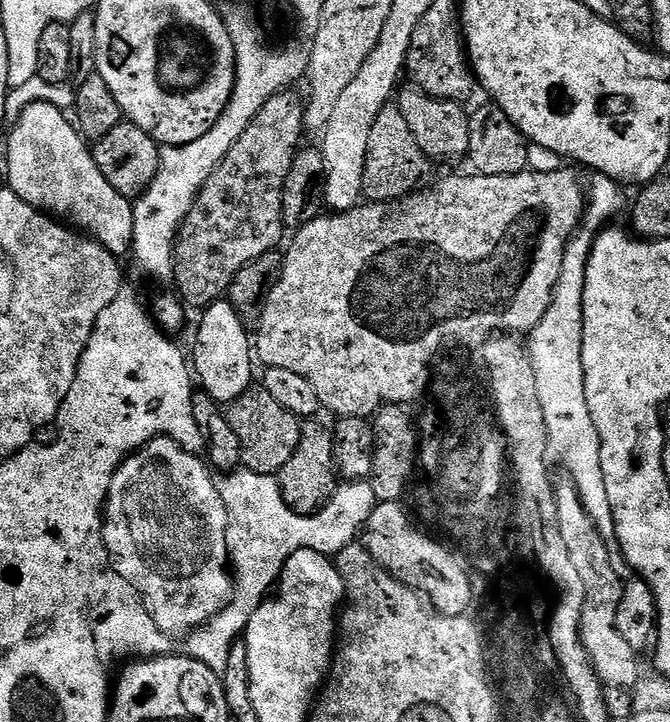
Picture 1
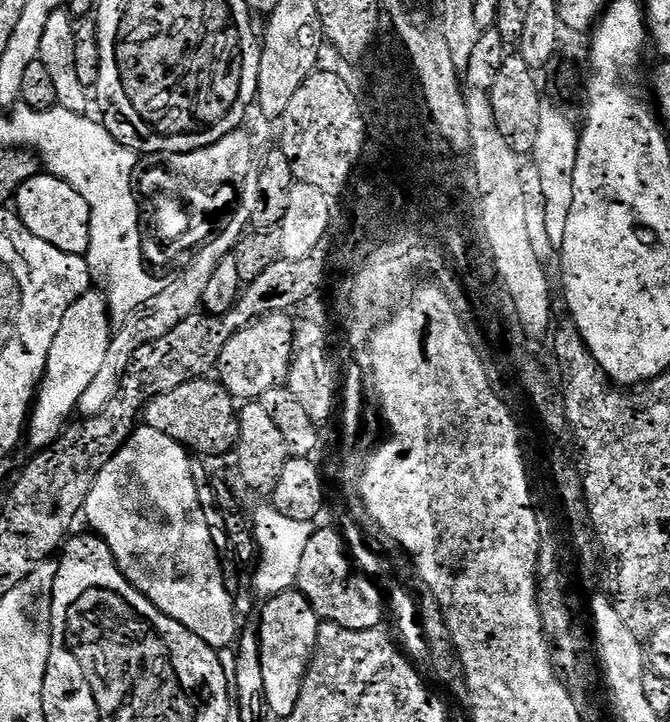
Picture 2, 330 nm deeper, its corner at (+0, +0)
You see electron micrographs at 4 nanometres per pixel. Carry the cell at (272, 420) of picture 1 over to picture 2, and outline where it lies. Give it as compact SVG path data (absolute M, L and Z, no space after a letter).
M216 378L191 380L174 390L170 390L170 394L158 394L158 398L154 398L145 406L142 420L147 427L158 430L158 434L166 434L166 438L178 442L183 448L189 450L197 448L204 456L224 456L227 452L229 455L240 440L240 418L237 401Z

